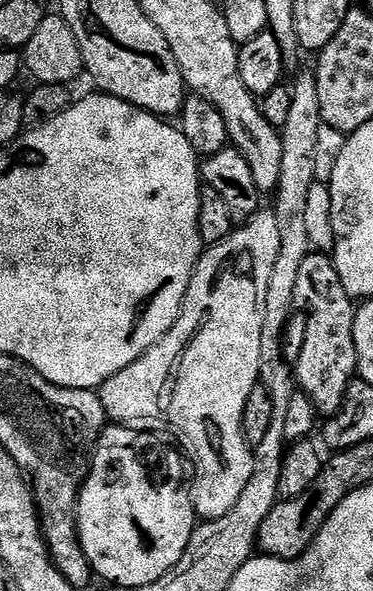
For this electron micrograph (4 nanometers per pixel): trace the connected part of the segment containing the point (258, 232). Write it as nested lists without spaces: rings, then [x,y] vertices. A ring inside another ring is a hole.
[[[272,212],[261,213],[252,221],[245,222],[239,228],[233,229],[232,235],[226,240],[222,240],[217,246],[207,247],[200,255],[200,262],[196,265],[196,271],[190,280],[190,288],[186,292],[186,300],[182,304],[182,312],[178,316],[174,328],[170,328],[170,332],[166,332],[166,336],[162,340],[158,340],[158,344],[154,344],[154,348],[150,348],[141,358],[134,360],[134,364],[130,364],[130,368],[122,368],[122,372],[110,376],[110,380],[106,380],[98,387],[104,413],[113,423],[132,424],[135,423],[135,418],[157,418],[160,422],[169,422],[174,429],[181,430],[188,437],[188,442],[192,445],[193,452],[196,453],[194,478],[200,481],[194,486],[196,517],[206,522],[214,520],[218,516],[226,516],[226,512],[230,512],[230,508],[234,508],[234,504],[238,504],[238,496],[242,496],[246,484],[250,484],[250,476],[254,468],[253,447],[249,446],[248,441],[244,439],[242,412],[246,408],[246,400],[250,400],[250,392],[260,381],[262,328],[266,320],[266,288],[270,288],[270,276],[274,276],[274,260],[278,260],[279,247],[278,220],[275,213]]]

